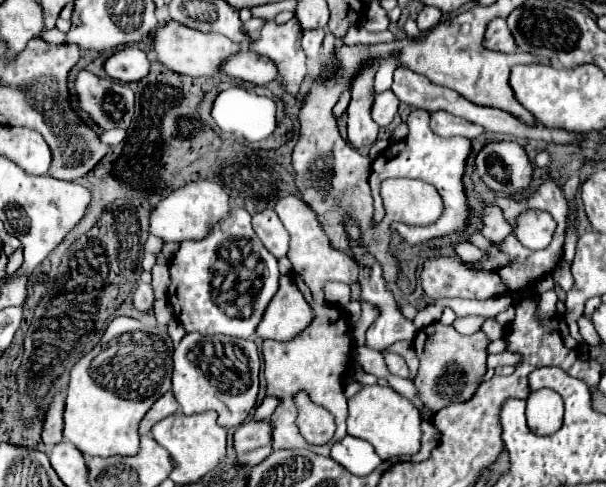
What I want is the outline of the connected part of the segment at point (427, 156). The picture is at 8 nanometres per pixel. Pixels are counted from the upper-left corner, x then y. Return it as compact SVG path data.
M415 109L409 113L407 117L407 127L409 127L409 135L405 139L405 143L397 143L387 147L375 161L373 161L373 177L369 177L369 185L373 191L373 199L375 199L375 223L381 223L385 217L385 209L383 209L383 199L379 195L379 187L385 179L389 177L411 177L411 179L421 179L431 183L437 193L443 199L443 215L431 223L431 225L405 225L405 223L391 223L391 229L397 231L407 243L423 243L441 235L449 235L453 231L459 231L465 227L465 219L467 219L467 205L465 205L465 193L463 193L463 183L461 183L461 175L465 169L465 159L471 151L471 141L465 137L451 137L451 139L443 139L439 135L435 135L429 129L429 113L425 109Z

